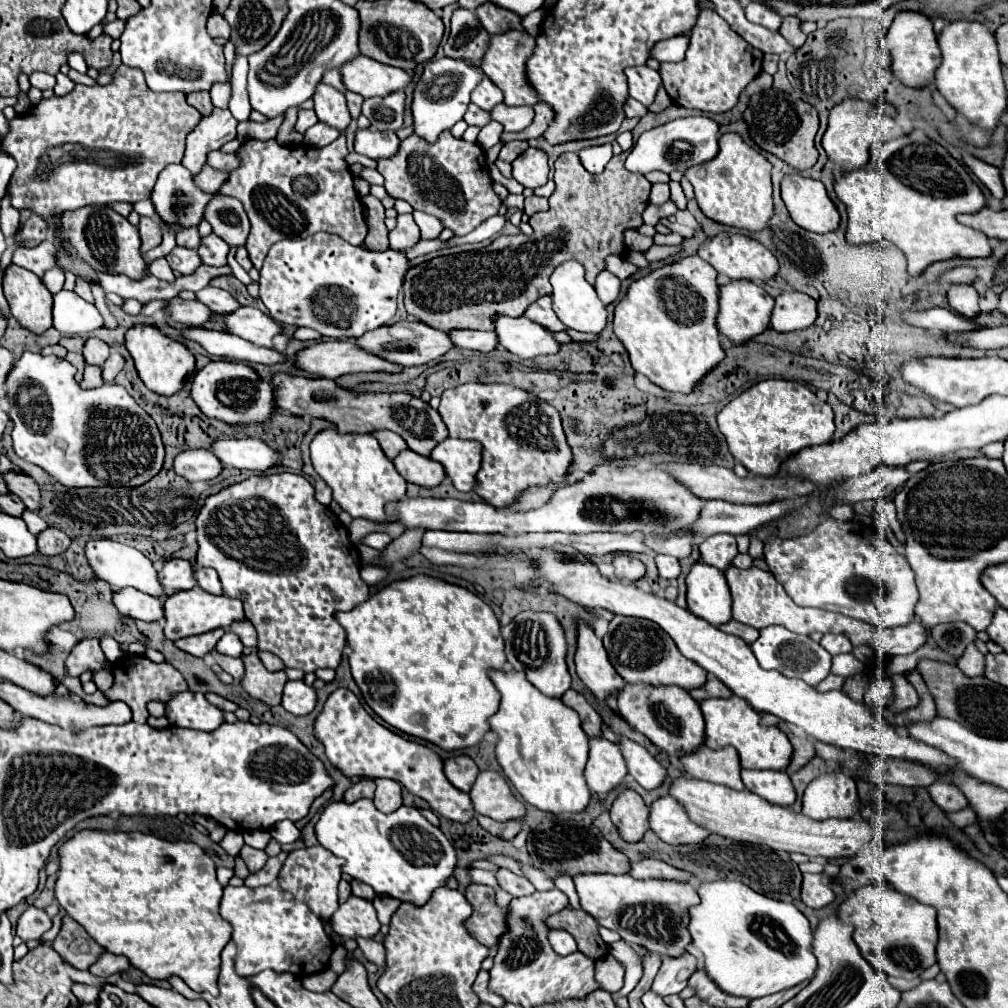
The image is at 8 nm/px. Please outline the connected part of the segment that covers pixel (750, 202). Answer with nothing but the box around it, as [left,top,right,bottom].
[685,133,773,231]

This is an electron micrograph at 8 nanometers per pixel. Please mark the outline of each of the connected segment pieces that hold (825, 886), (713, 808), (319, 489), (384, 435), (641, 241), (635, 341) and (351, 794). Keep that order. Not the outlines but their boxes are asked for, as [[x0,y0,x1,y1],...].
[[801,873,837,909],[669,777,883,859],[314,480,332,506],[373,431,407,459],[625,229,653,251],[613,255,725,393],[345,781,375,803]]

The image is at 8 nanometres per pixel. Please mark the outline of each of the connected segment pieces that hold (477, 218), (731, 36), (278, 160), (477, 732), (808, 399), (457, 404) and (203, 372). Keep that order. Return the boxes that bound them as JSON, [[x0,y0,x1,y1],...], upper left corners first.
[[377,131,499,235],[659,9,763,113],[219,133,368,269],[335,575,505,751],[717,379,835,475],[439,383,571,507],[191,361,275,425]]

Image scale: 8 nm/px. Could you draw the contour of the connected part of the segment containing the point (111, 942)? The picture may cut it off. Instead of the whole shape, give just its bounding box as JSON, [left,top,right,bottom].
[55,829,231,995]

